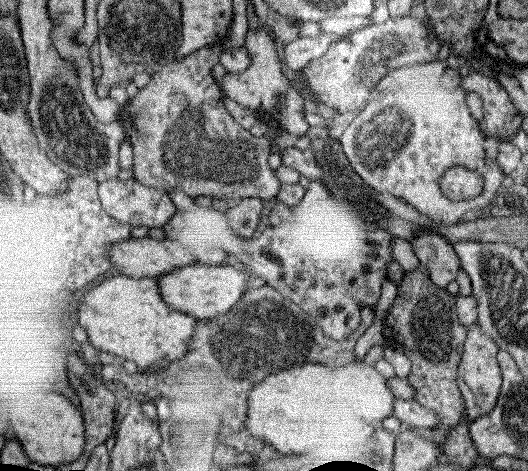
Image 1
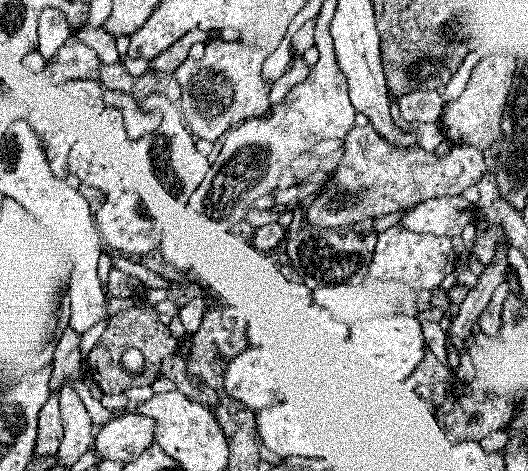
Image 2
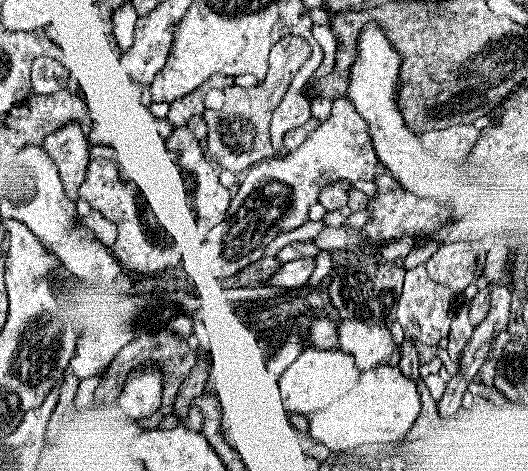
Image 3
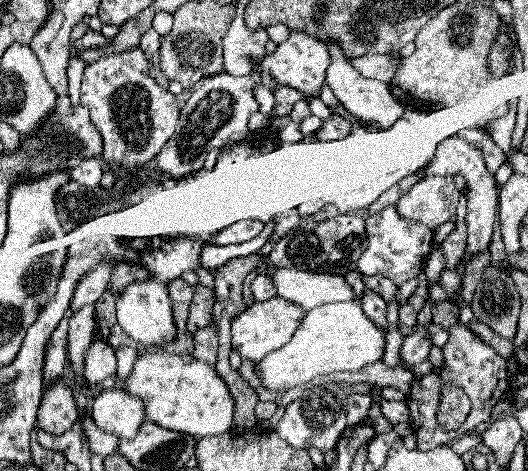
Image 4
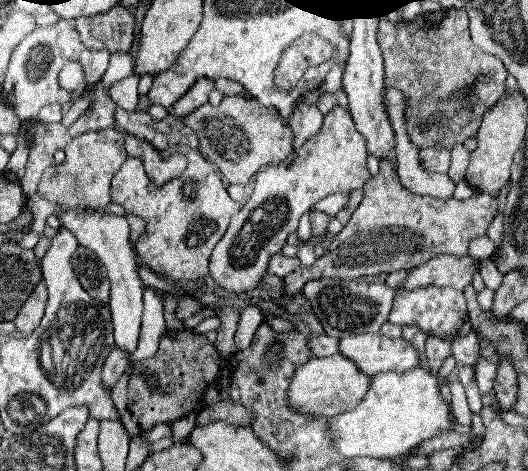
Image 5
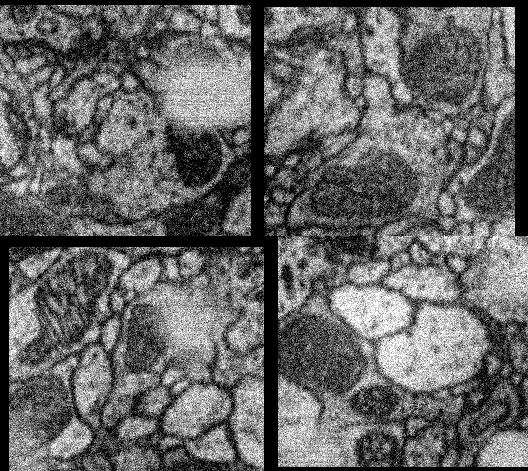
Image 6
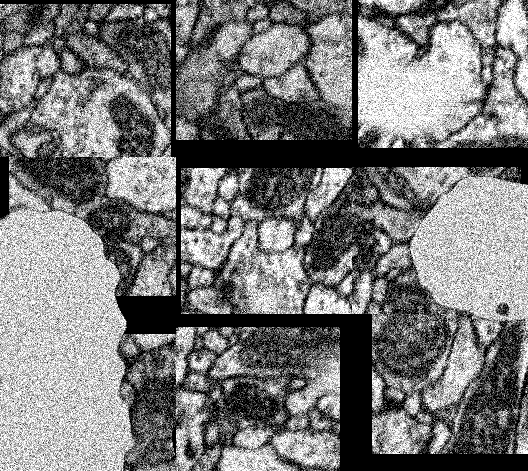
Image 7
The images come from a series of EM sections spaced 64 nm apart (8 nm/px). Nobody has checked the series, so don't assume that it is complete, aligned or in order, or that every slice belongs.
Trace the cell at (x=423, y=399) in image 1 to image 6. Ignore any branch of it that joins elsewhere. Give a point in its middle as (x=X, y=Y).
(x=159, y=327)

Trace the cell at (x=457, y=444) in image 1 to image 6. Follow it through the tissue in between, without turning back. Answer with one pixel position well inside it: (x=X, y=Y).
(x=95, y=465)

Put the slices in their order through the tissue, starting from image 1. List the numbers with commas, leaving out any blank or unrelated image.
1, 6, 7, 5, 2, 3, 4

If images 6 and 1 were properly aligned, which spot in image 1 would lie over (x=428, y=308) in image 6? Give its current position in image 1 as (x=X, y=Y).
(x=156, y=284)

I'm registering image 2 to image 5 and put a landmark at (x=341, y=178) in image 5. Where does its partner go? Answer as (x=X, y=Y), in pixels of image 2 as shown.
(x=325, y=126)

